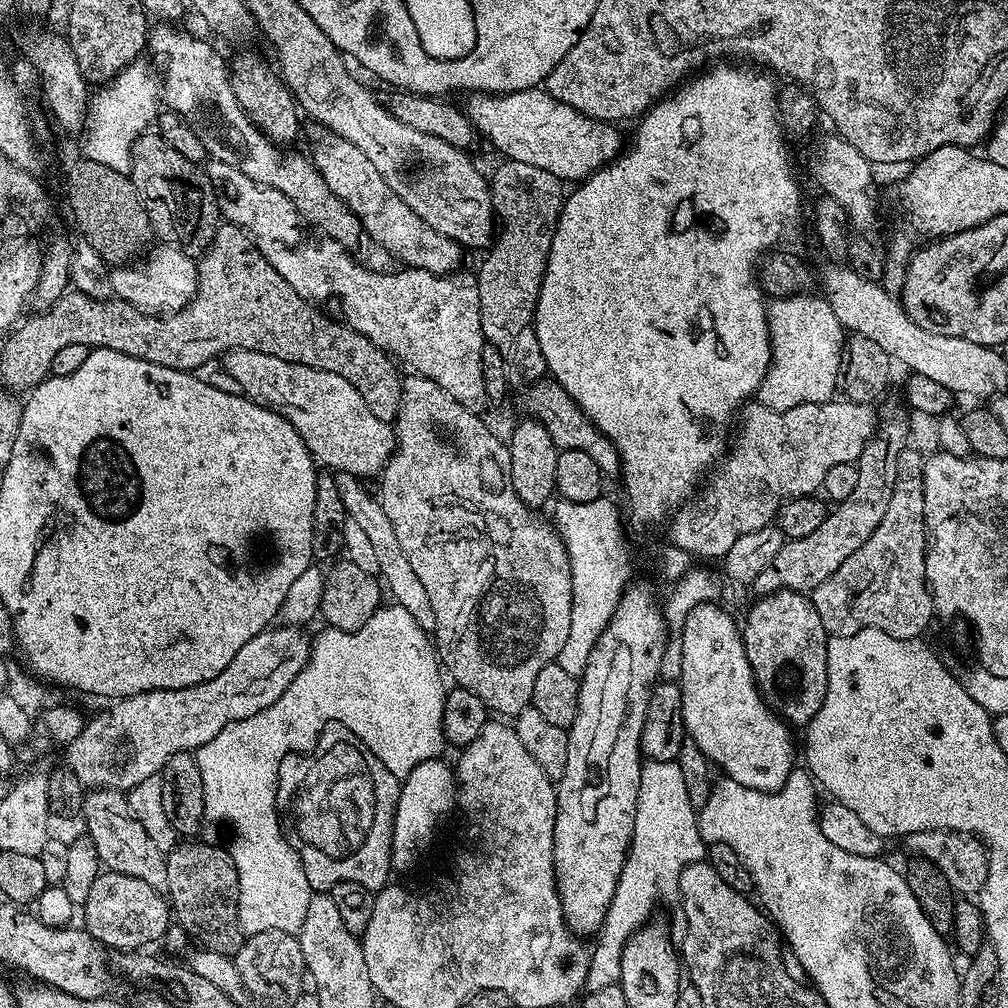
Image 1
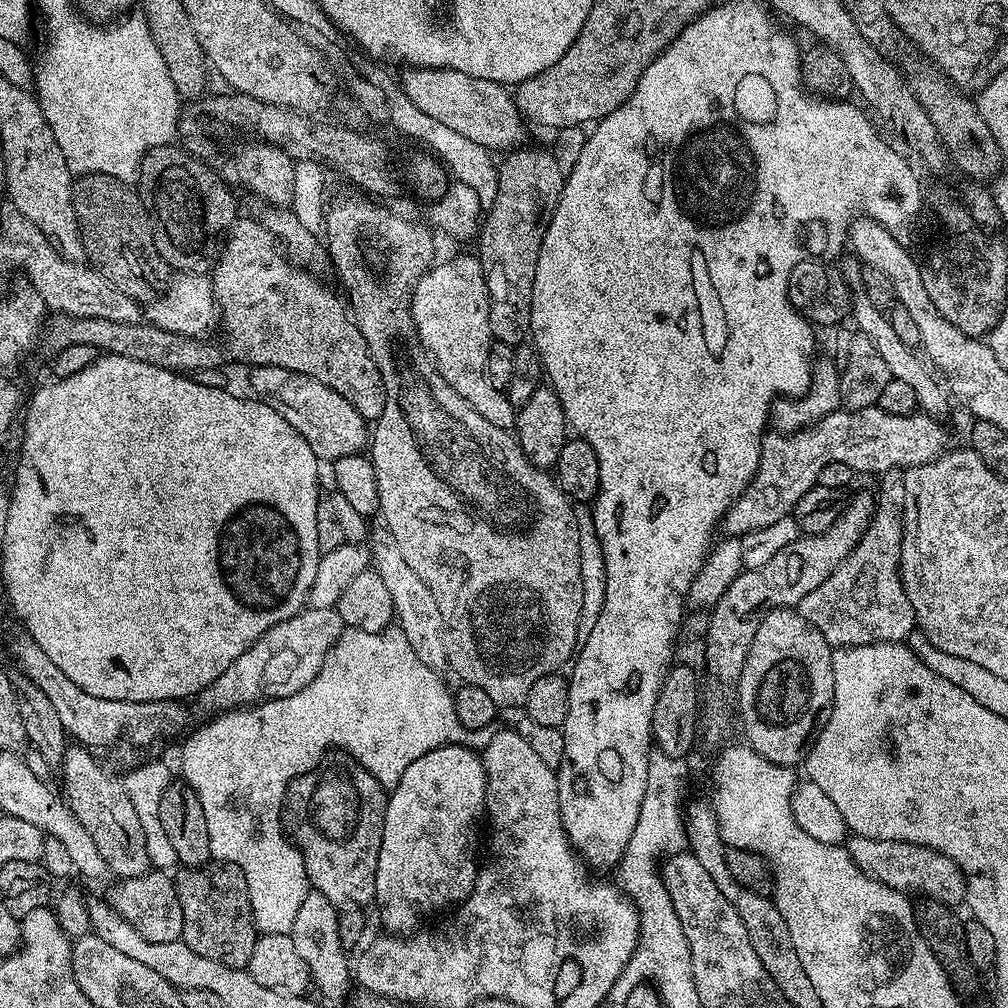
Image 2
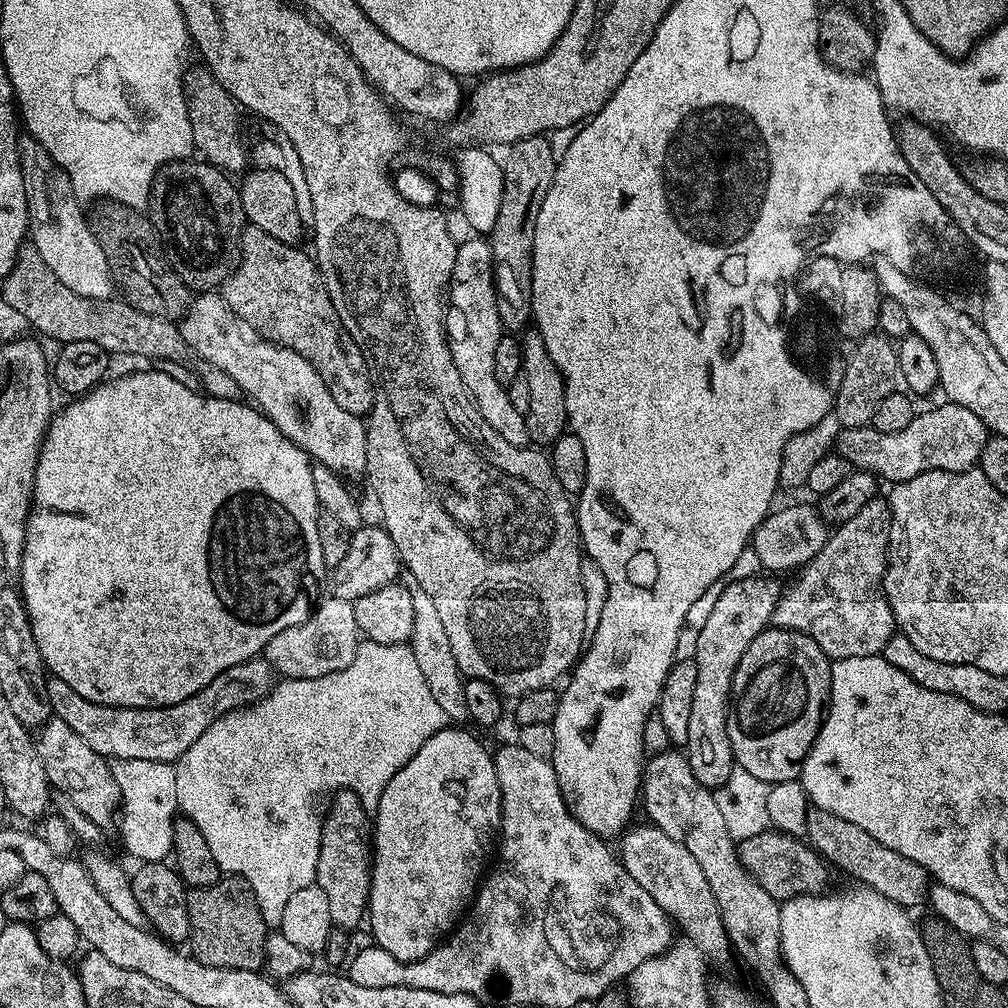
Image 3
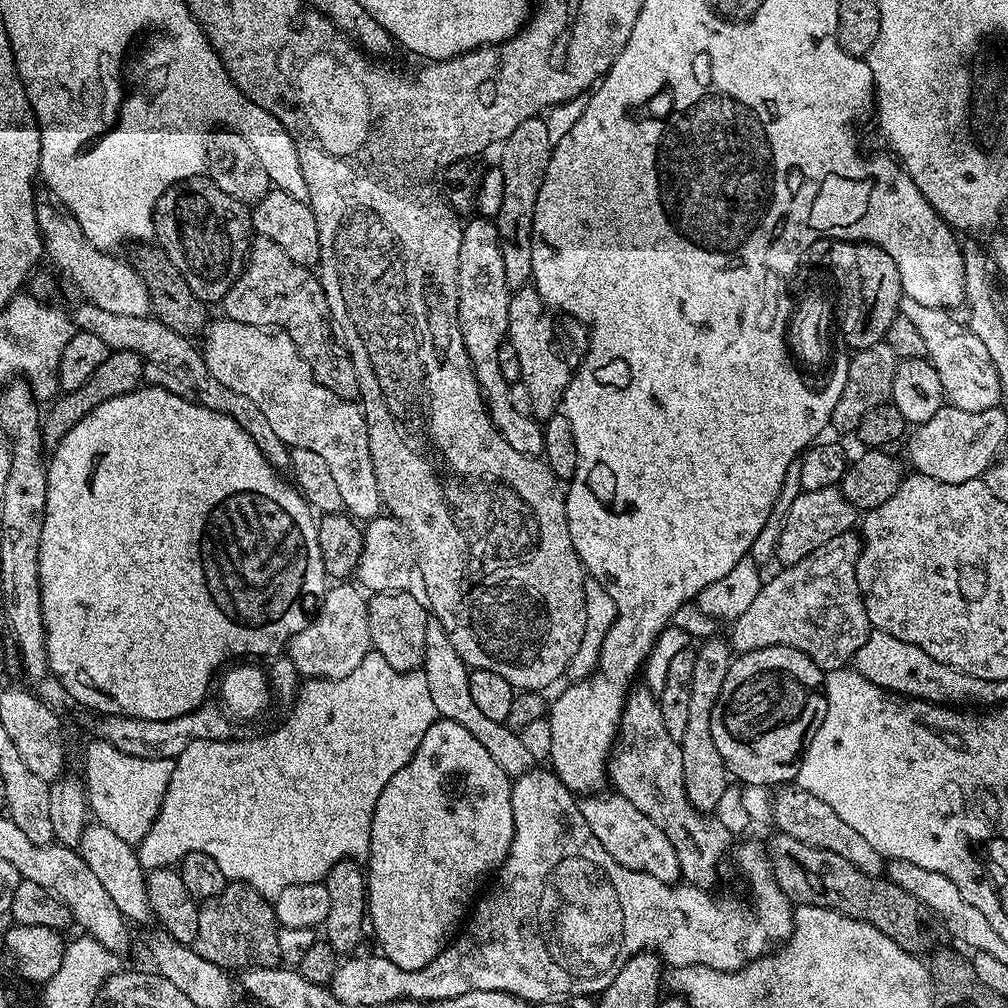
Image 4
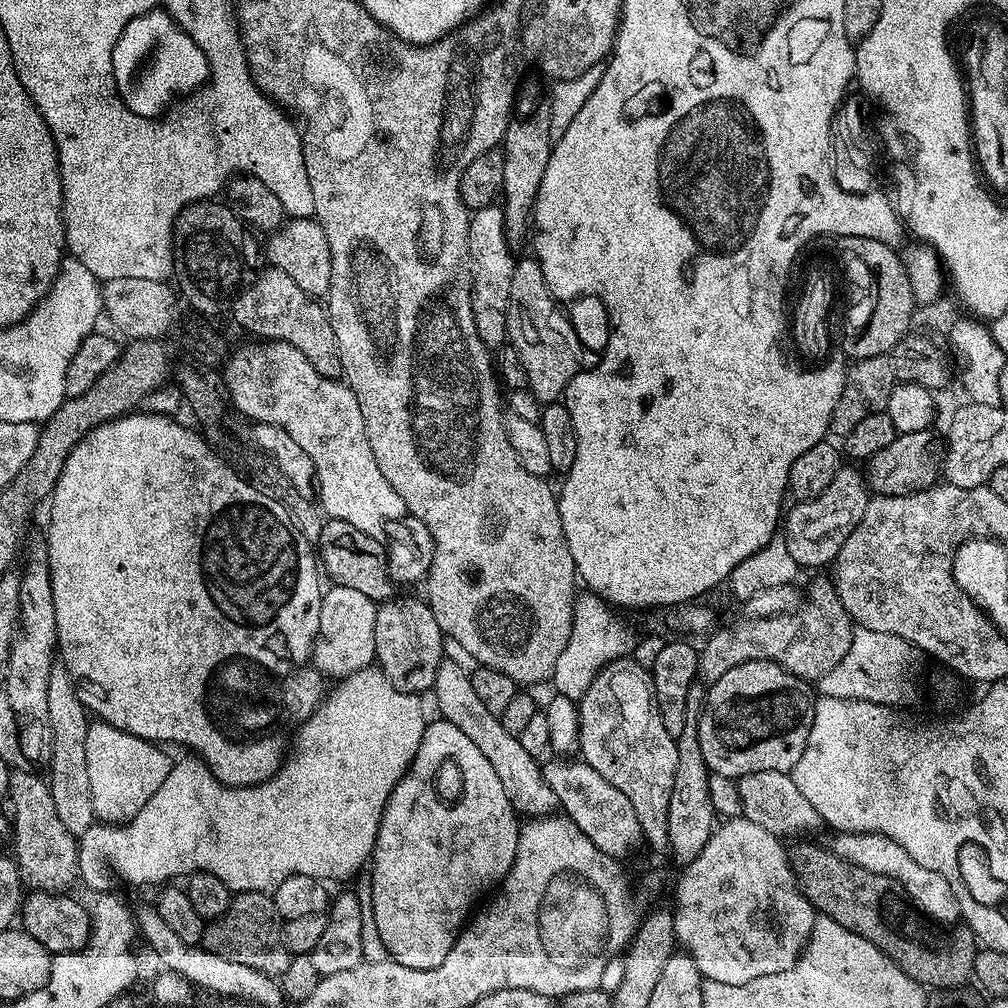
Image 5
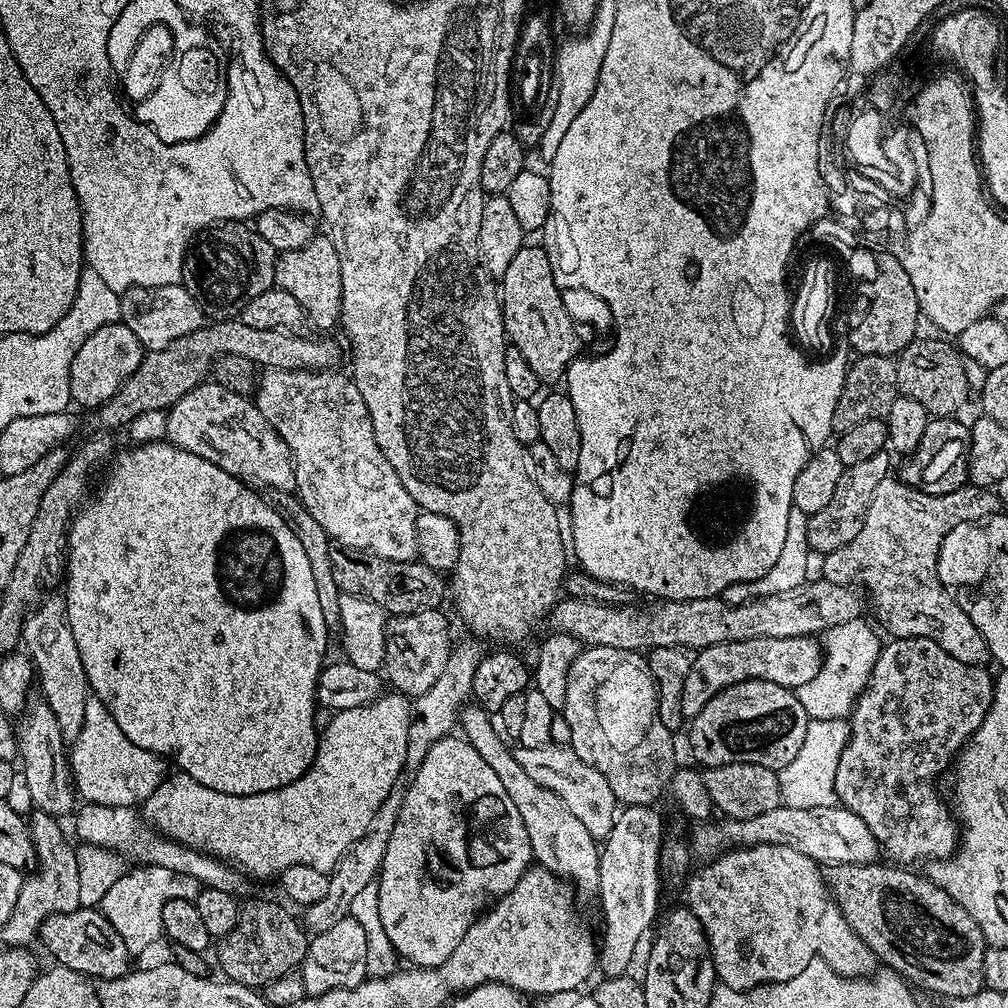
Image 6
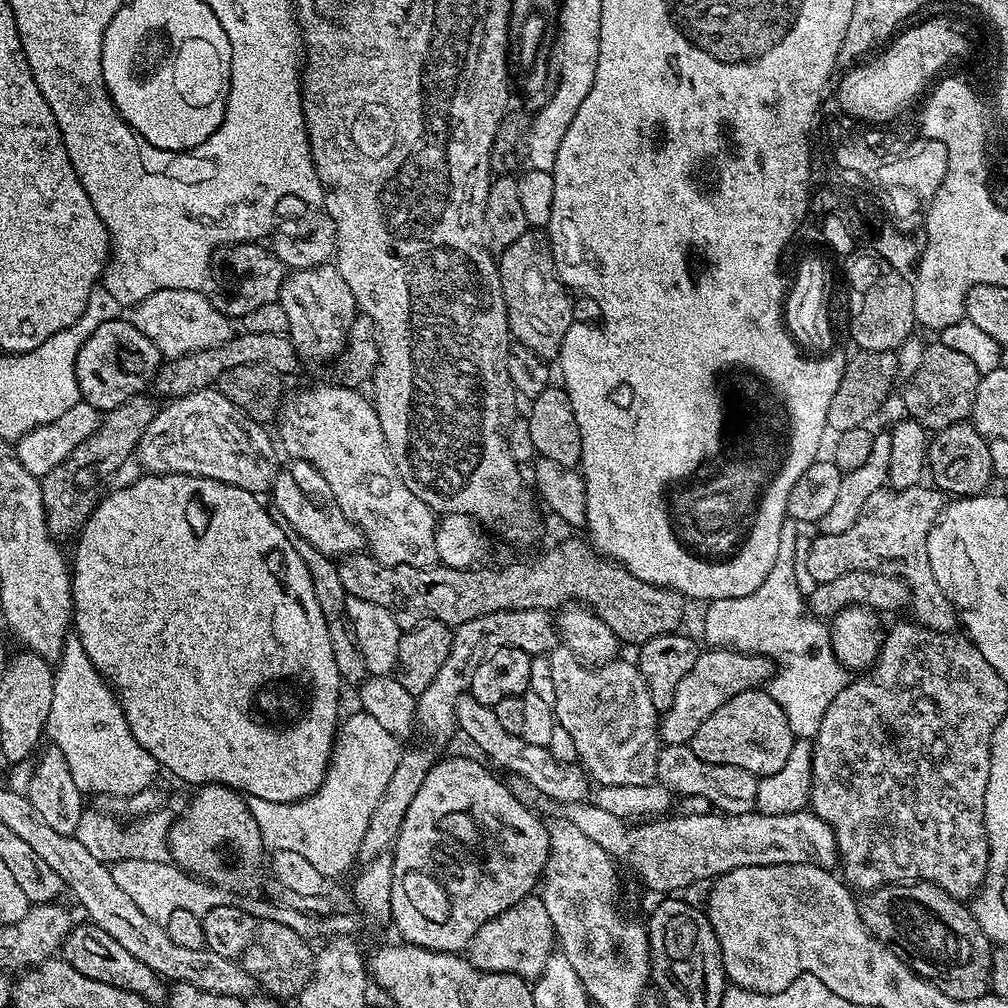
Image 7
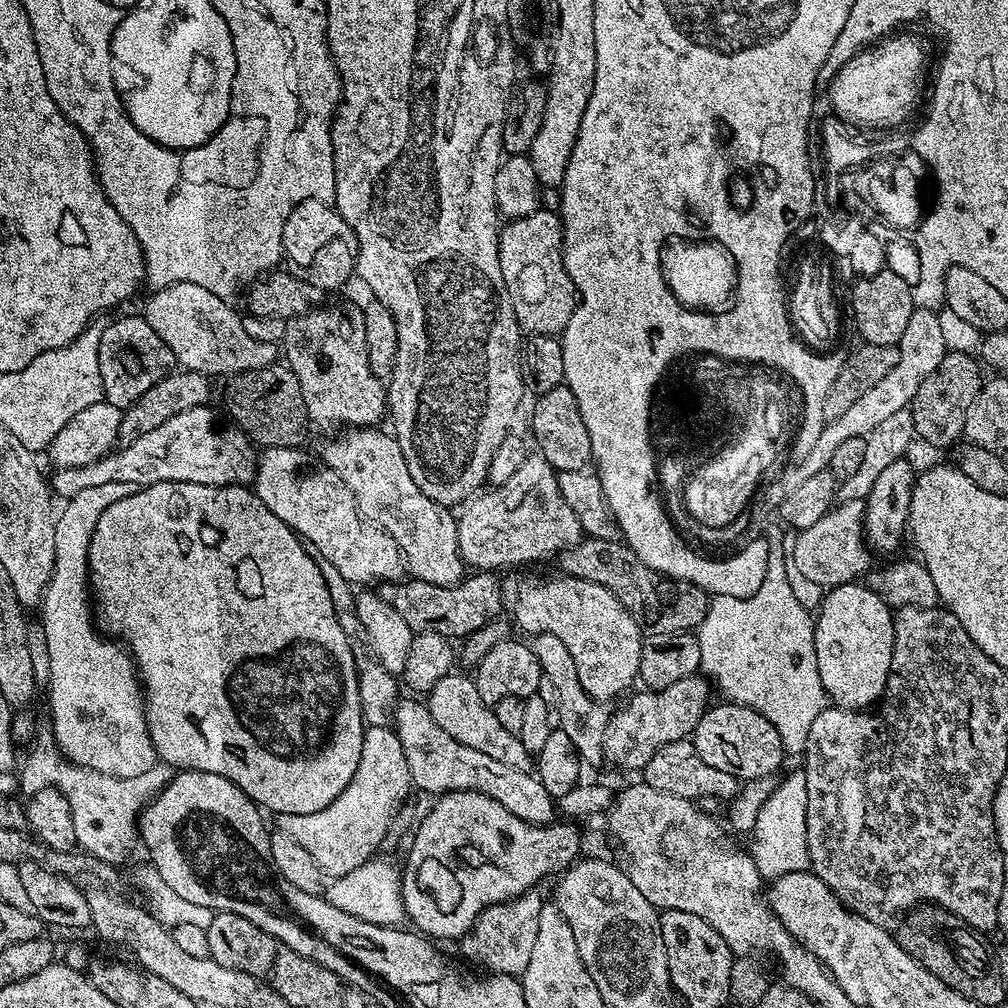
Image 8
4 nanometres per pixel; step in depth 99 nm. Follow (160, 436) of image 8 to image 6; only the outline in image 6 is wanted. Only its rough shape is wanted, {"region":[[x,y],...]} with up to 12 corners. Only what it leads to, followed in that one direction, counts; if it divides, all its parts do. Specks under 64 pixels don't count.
{"region":[[205,382],[167,409],[167,443],[292,492],[292,451],[248,396]]}

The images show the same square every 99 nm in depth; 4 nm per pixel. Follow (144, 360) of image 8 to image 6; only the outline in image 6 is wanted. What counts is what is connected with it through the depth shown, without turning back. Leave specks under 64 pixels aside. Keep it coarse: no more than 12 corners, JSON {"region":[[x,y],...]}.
{"region":[[107,324],[70,362],[72,404],[99,409],[146,349]]}

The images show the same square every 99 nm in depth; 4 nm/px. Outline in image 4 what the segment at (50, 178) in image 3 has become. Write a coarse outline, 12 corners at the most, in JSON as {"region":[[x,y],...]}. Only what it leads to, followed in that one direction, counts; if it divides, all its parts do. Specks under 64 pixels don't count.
{"region":[[55,203],[36,209],[43,255],[87,303],[151,313],[131,263],[93,247]]}

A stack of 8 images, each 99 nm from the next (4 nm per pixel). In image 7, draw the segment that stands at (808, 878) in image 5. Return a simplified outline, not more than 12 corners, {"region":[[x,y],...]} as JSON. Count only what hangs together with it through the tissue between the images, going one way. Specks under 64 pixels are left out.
{"region":[[928,880],[861,895],[870,934],[955,1000],[989,995],[994,945]]}

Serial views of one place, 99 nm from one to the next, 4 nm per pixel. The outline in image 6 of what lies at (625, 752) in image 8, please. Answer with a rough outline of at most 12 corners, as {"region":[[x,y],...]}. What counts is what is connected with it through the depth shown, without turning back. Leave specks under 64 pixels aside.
{"region":[[815,636],[750,638],[696,652],[685,717],[724,688],[769,680],[798,690],[824,665]]}

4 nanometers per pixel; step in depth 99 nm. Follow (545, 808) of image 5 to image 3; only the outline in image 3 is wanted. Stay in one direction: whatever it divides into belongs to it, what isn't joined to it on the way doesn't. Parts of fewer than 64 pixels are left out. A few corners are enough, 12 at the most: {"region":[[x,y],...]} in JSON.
{"region":[[418,581],[410,647],[434,702],[467,721],[464,680],[442,617]]}

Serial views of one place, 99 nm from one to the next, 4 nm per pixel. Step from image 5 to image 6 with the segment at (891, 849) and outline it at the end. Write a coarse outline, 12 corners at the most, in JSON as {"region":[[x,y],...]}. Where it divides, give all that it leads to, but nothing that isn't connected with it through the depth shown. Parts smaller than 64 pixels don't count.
{"region":[[843,806],[704,822],[697,857],[790,846],[821,866],[870,864],[880,843]]}

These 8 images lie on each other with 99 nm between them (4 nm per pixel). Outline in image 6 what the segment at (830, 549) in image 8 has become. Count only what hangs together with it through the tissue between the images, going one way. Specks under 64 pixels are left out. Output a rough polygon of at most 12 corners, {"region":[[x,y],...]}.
{"region":[[878,482],[824,579],[868,588],[889,637],[987,665],[940,580],[954,526],[999,513],[992,488]]}

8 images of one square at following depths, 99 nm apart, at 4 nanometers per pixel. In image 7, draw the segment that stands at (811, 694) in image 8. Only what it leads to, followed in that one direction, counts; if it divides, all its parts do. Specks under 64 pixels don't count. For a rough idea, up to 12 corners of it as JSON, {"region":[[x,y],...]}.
{"region":[[797,528],[754,594],[705,607],[709,645],[778,667],[766,685],[814,738],[850,676],[794,578]]}

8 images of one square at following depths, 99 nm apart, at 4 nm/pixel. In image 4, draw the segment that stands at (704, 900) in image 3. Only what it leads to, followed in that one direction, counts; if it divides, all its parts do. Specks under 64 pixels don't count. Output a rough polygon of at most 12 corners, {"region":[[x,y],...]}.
{"region":[[619,794],[579,801],[606,854],[658,882],[682,873],[670,838]]}

